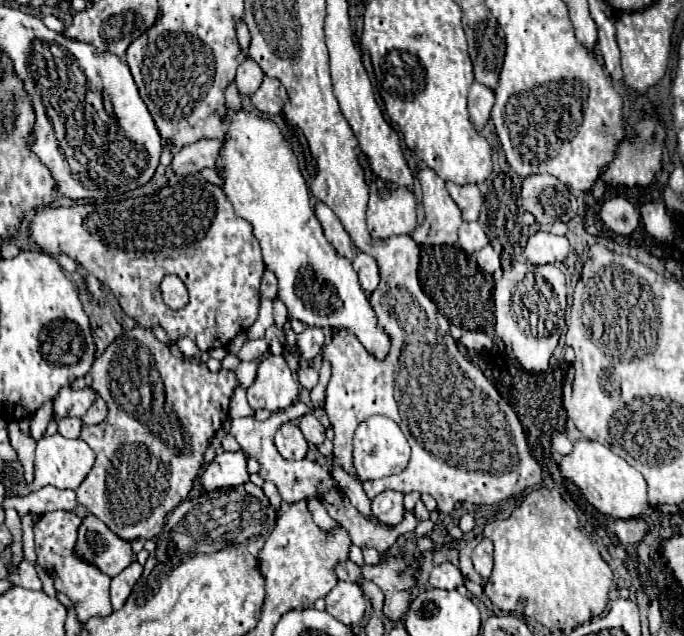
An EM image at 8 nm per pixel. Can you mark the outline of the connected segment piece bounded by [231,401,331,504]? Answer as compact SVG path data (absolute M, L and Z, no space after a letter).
M297 401L288 410L284 411L283 414L271 414L267 420L263 422L257 422L253 418L233 418L231 420L231 434L237 438L237 442L241 444L241 450L249 456L249 458L255 458L261 468L259 468L259 476L265 480L265 482L273 482L279 490L279 496L283 502L287 504L293 504L293 502L309 502L313 498L319 498L319 492L317 492L317 486L331 478L329 470L323 468L321 464L317 462L311 462L311 460L283 460L273 444L273 436L279 428L281 422L288 422L295 420L307 413L311 413L311 408L301 401Z

